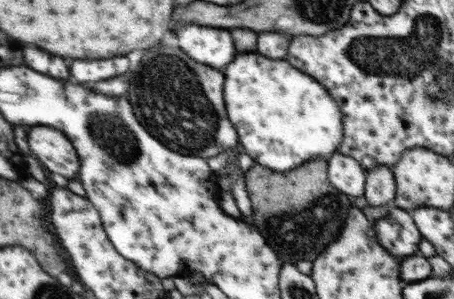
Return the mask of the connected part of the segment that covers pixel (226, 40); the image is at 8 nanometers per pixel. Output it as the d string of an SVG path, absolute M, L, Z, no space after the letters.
M188 24L178 30L178 44L192 60L212 68L222 68L236 56L230 32L220 28Z

